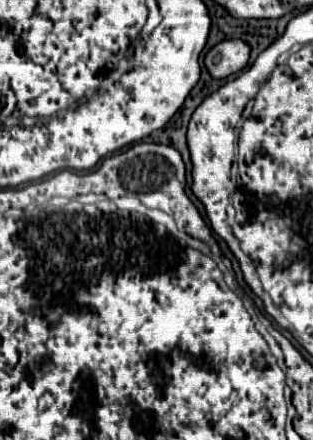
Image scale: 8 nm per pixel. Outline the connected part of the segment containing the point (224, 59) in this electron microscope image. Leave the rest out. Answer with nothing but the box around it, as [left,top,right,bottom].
[206,40,250,78]

